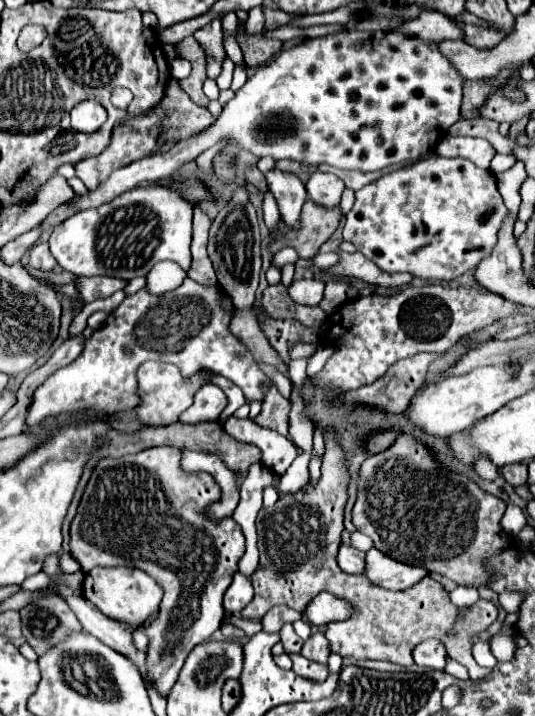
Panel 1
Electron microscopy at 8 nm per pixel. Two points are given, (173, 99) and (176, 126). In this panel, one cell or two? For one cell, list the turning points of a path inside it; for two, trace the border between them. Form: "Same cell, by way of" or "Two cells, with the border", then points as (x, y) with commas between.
Same cell, by way of (179, 114)

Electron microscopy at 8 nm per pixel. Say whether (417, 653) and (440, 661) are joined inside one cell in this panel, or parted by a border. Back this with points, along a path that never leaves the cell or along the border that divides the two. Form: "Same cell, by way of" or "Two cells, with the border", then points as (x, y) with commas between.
Same cell, by way of (426, 660)

